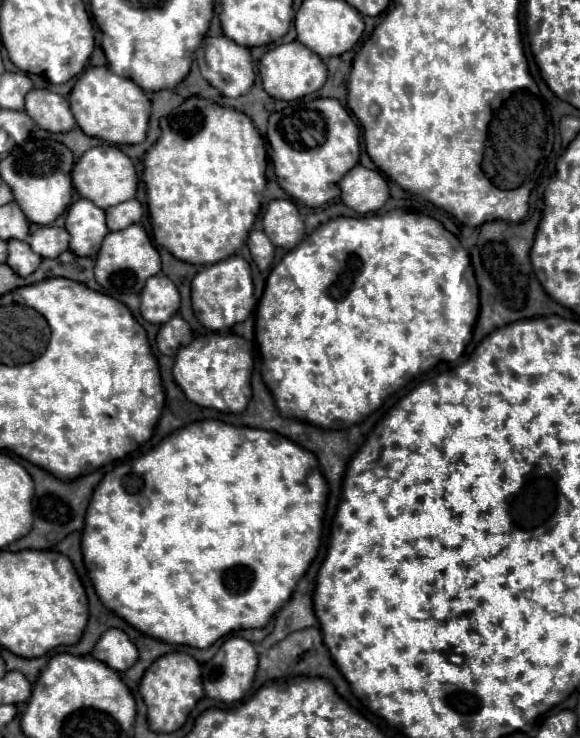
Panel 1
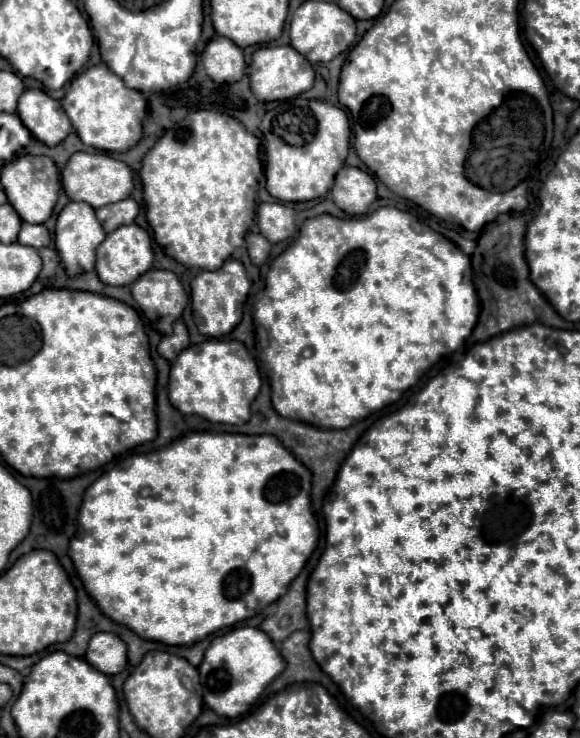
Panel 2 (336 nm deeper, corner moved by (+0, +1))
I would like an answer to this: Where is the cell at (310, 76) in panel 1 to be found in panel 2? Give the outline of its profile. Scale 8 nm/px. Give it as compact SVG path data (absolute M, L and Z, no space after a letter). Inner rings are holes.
M264 46L252 54L250 64L250 86L258 100L272 102L272 100L286 100L310 90L314 84L314 70L300 52L292 46Z

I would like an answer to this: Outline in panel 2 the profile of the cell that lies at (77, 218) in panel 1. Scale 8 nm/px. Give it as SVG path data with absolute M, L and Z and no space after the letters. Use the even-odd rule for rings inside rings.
M68 202L64 210L58 214L56 220L56 250L60 256L62 266L68 274L80 274L94 268L96 262L96 248L104 240L104 230L100 228L100 222L96 220L96 212L86 202Z

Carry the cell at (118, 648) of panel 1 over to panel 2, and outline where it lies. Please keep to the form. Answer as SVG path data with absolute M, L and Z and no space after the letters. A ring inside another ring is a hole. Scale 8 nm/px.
M98 632L90 638L84 658L96 670L104 672L106 676L112 676L126 668L126 644L118 634Z

